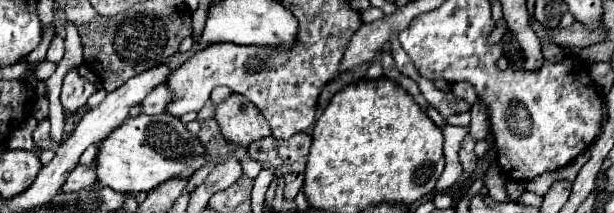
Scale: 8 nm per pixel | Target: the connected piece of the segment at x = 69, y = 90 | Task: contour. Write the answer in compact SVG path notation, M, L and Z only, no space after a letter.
M78 67L70 69L66 75L64 75L64 85L62 85L62 93L60 93L60 101L64 105L64 111L66 115L70 113L76 113L78 109L82 109L86 105L86 99L96 93L102 85L98 83L90 83L88 79L80 77L78 73Z

